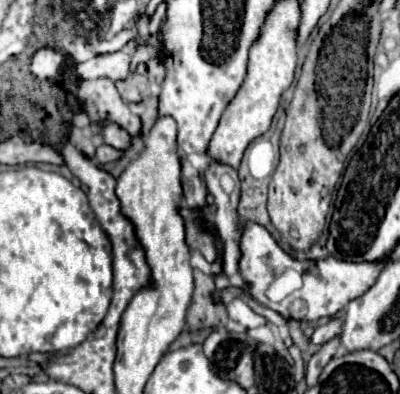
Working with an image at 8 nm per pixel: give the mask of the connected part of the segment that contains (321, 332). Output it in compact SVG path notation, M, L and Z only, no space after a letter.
M332 320L330 324L316 328L314 334L310 336L310 342L312 342L312 344L324 344L324 342L328 342L330 338L334 338L336 334L340 334L340 330L342 330L340 322L338 322L338 320Z

